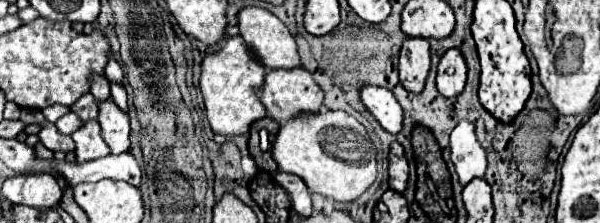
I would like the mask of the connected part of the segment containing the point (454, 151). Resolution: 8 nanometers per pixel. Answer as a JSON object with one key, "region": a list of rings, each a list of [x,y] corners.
{"region":[[[463,120],[451,132],[451,160],[459,174],[461,184],[469,184],[473,178],[483,178],[487,168],[485,148],[475,136],[475,124]]]}

